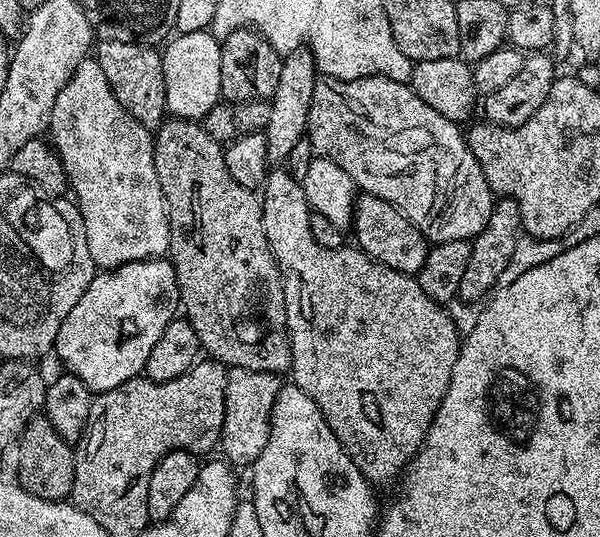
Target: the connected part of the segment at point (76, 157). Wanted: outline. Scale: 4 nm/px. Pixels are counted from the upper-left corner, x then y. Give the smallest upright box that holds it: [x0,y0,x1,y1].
[47,60,169,270]

